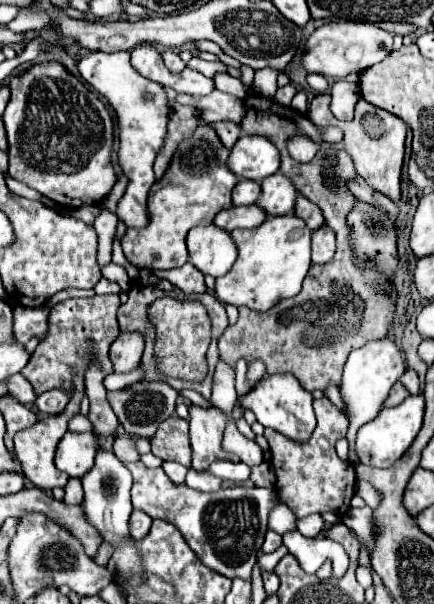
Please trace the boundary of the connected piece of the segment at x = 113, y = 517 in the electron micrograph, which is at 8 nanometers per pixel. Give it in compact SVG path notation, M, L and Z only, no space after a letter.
M98 444L98 454L96 454L96 464L94 468L84 476L84 512L88 522L100 530L106 542L110 542L116 552L108 562L108 570L112 574L122 574L122 572L132 572L134 576L130 578L132 586L138 586L142 578L138 576L140 572L140 556L134 548L134 542L128 540L128 520L132 512L132 502L130 502L130 488L132 488L132 474L130 470L114 456L114 452L104 450Z

